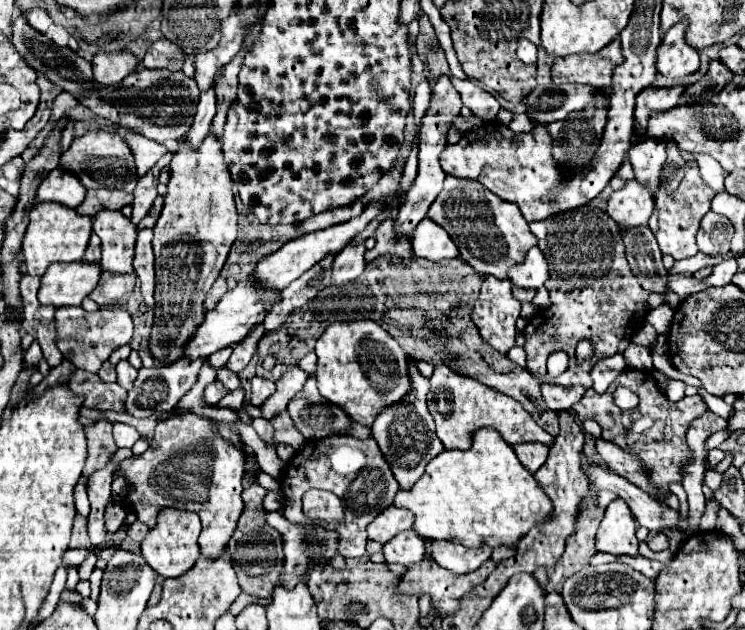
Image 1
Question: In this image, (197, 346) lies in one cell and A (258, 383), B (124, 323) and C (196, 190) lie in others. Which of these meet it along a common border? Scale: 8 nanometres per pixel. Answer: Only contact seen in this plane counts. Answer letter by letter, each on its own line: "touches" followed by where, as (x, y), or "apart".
A: apart
B: apart
C: touches (192, 334)

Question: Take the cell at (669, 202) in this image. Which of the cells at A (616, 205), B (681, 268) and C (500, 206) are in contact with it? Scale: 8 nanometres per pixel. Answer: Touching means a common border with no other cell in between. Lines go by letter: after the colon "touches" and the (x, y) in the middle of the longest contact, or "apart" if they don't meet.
A: touches (653, 209)
B: touches (687, 257)
C: apart

